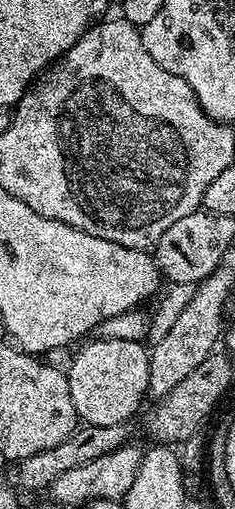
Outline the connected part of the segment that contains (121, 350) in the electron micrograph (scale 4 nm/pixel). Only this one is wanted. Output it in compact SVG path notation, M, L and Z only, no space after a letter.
M108 336L98 339L88 339L65 368L76 417L93 426L127 424L130 416L144 407L143 399L148 399L151 353L146 343L137 340Z

